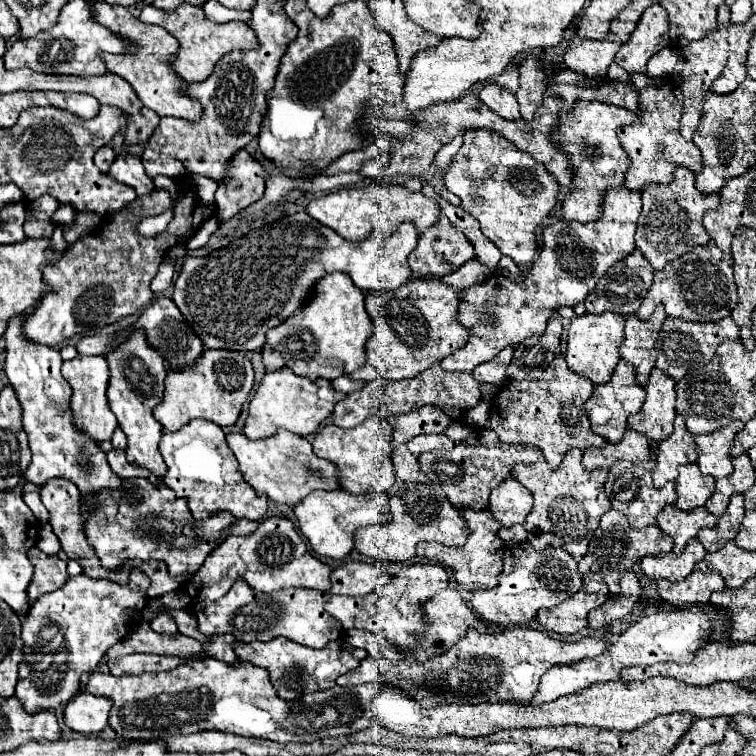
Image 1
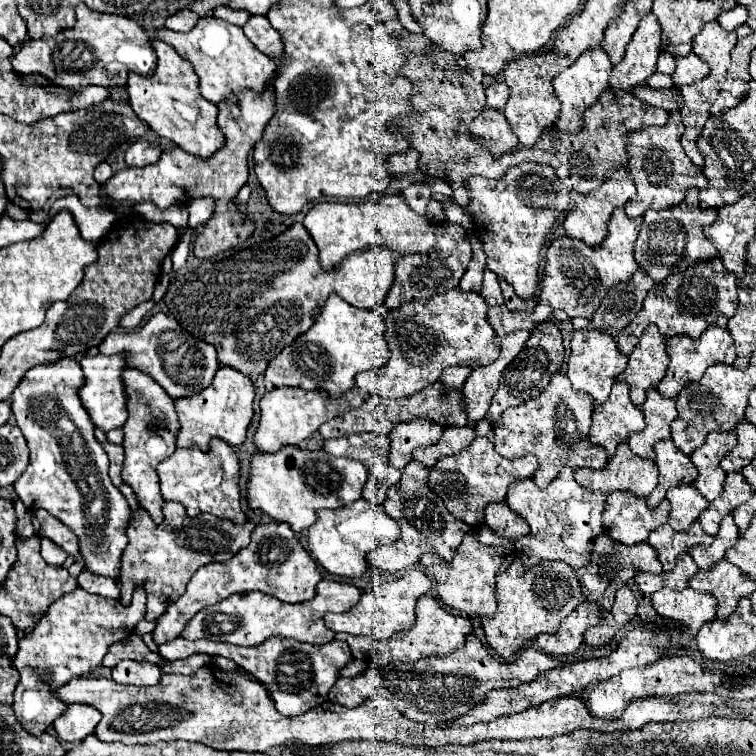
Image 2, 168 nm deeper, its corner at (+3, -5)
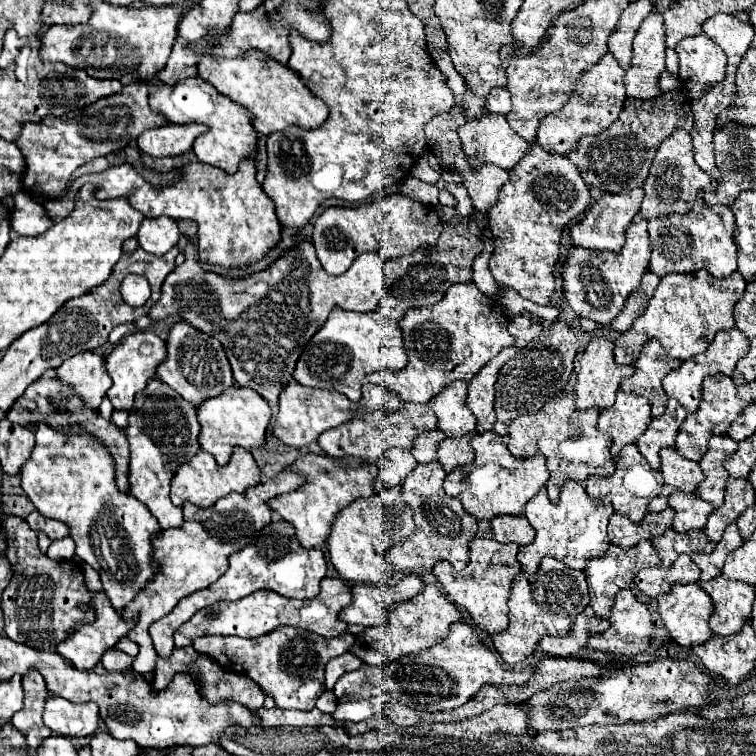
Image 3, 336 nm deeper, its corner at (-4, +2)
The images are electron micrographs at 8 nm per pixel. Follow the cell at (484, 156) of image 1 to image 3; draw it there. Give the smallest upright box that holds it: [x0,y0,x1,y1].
[487,143,589,305]

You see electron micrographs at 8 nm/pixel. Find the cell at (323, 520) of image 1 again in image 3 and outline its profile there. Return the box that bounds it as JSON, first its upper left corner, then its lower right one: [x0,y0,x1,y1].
[327,487,415,583]

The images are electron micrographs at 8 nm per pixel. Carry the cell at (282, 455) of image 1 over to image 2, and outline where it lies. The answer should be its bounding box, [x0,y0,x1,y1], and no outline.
[248,446,368,534]

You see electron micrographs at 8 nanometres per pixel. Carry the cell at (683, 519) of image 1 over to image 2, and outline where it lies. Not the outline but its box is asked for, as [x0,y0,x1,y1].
[648,522,708,572]

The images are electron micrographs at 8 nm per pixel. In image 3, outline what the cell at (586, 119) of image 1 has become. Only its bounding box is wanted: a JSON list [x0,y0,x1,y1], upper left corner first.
[571,189,645,251]

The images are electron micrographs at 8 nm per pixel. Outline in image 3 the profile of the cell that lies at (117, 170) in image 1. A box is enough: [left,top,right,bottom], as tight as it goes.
[137,125,205,157]

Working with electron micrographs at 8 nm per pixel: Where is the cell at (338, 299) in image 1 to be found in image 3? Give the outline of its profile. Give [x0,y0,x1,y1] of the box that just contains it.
[293,309,407,401]

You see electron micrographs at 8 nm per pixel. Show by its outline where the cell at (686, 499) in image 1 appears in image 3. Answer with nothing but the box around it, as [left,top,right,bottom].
[669,493,715,533]

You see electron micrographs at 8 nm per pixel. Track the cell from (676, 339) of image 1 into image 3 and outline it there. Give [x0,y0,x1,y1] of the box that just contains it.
[663,329,749,411]

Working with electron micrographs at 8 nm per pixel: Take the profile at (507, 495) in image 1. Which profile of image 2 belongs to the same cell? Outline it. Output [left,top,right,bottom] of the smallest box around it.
[484,504,528,540]

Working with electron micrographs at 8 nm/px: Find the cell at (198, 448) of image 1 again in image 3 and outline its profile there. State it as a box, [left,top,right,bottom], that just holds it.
[171,447,261,507]

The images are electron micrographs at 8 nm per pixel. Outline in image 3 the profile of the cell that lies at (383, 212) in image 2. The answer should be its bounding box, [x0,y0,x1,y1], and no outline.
[313,193,443,275]

